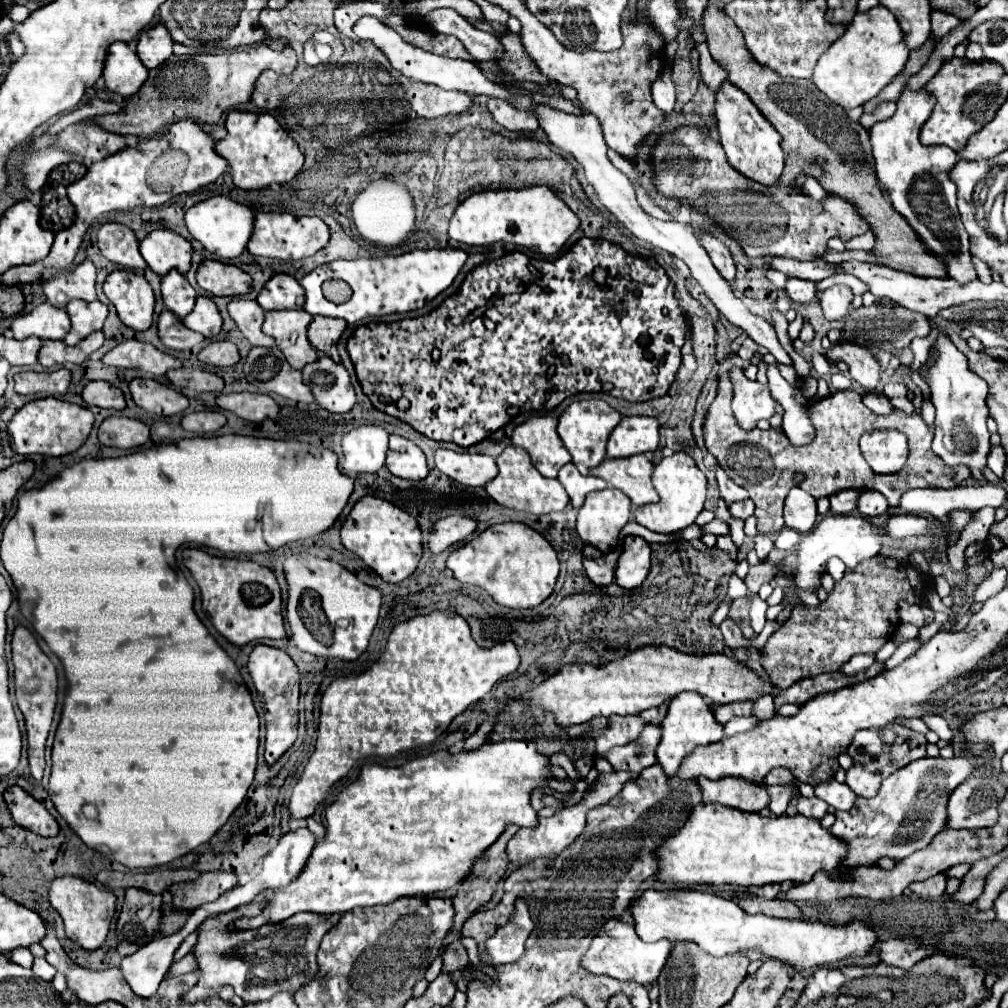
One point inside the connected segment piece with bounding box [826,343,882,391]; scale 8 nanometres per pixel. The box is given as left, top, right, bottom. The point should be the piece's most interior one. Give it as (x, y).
(863, 366)

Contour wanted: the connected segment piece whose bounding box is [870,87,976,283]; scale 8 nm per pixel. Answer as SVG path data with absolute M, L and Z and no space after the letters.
M910 87L902 89L896 113L870 129L876 175L878 181L884 185L886 193L890 195L894 209L904 215L912 229L924 239L924 243L928 243L928 249L946 261L948 277L956 279L958 283L968 283L976 279L976 271L968 259L968 251L952 251L950 241L934 235L940 233L938 229L942 229L942 219L958 219L956 185L948 179L948 167L958 161L958 155L948 147L926 147L918 141L920 127L930 117L934 103L936 97L926 91L926 87L920 87L916 91Z

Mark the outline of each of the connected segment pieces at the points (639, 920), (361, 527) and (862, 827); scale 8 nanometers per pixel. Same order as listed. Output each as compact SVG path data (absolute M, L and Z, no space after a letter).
M646 889L638 899L632 901L630 913L636 933L644 941L694 941L714 957L722 957L734 951L760 949L764 955L772 955L784 963L794 965L796 969L826 965L848 955L862 957L870 951L870 947L878 943L876 933L860 921L844 927L832 927L818 921L786 921L766 915L748 915L734 901L692 889Z
M366 495L362 497L342 525L342 543L372 567L384 581L400 583L410 577L422 557L422 531L418 521L388 499Z
M984 753L980 757L960 755L952 759L924 757L912 761L884 779L876 797L856 797L852 809L836 811L836 823L832 825L830 833L846 843L846 857L842 859L842 865L852 869L876 865L880 857L902 861L914 851L924 849L940 831L948 827L950 793L970 775L972 769L986 765L988 759L992 759L992 753Z

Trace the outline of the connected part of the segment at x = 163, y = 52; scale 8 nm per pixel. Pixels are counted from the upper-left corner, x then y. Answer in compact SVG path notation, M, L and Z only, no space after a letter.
M160 23L140 35L140 39L136 43L136 53L148 69L154 69L172 55L172 45L174 45L174 41L172 41L168 29Z

